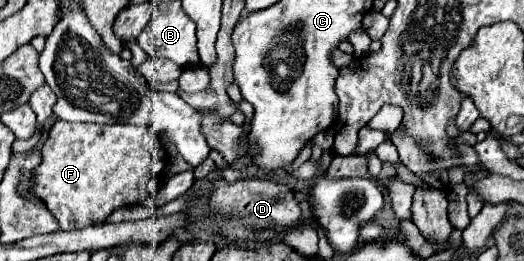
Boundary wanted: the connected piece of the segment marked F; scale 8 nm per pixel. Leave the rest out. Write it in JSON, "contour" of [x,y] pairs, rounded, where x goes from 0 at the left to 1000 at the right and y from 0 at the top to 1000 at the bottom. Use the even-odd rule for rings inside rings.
{"contour":[[[109,460],[105,483],[94,498],[94,521],[82,552],[82,613],[67,644],[63,682],[63,743],[86,774],[90,797],[101,812],[113,866],[128,889],[158,881],[166,866],[181,866],[204,843],[204,828],[235,789],[265,782],[284,743],[292,682],[315,636],[315,575],[303,536],[273,483],[252,475],[174,475],[174,467],[126,467]]]}

